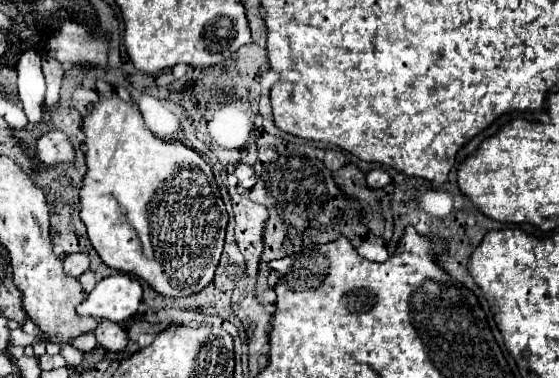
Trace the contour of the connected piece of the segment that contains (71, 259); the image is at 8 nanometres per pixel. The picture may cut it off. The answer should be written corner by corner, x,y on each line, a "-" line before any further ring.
73,253
65,257
63,263
63,271
71,277
79,277
81,273
85,273
89,269
89,257
85,253

